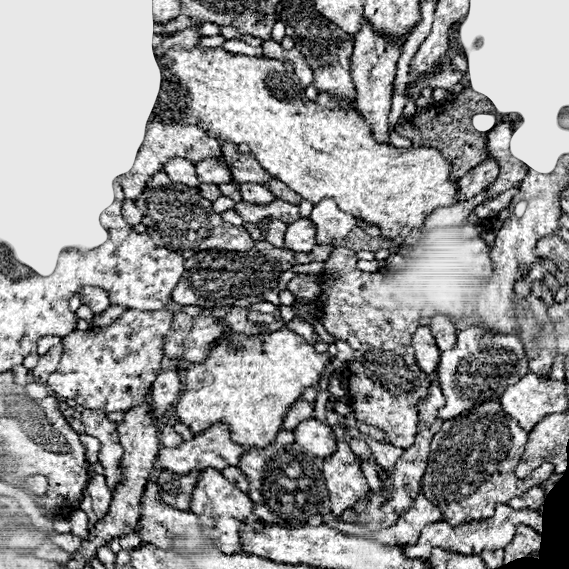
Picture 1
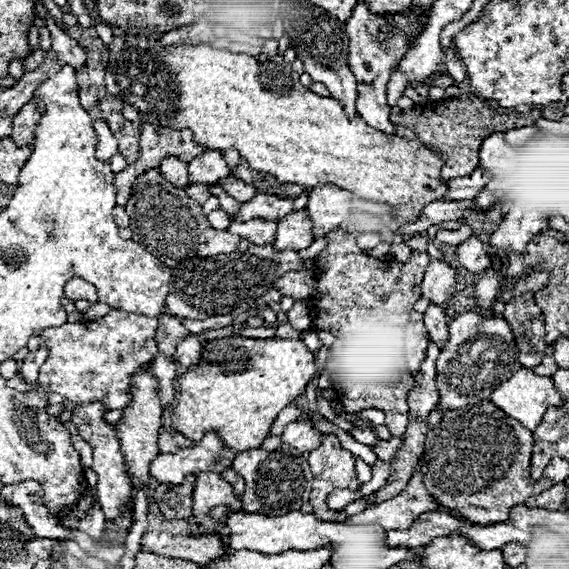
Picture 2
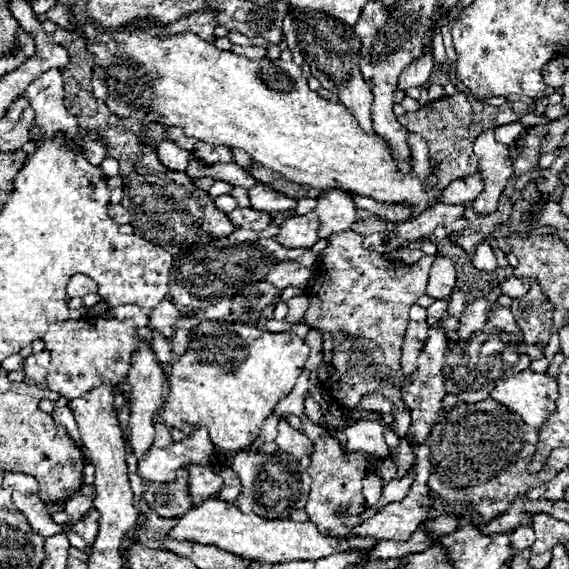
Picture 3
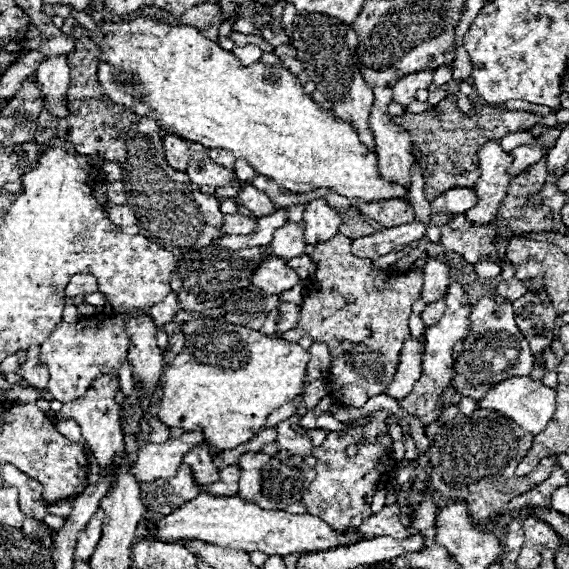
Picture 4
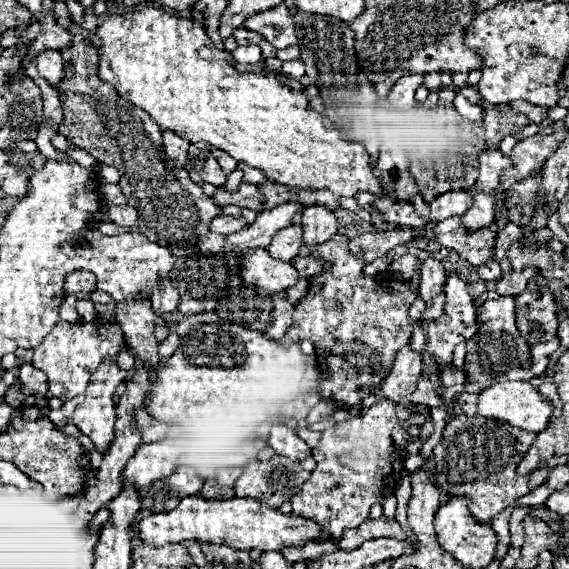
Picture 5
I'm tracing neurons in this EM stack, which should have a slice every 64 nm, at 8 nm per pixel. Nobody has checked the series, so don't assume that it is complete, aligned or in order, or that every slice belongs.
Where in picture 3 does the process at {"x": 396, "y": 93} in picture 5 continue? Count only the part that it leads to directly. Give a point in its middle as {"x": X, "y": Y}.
{"x": 414, "y": 76}

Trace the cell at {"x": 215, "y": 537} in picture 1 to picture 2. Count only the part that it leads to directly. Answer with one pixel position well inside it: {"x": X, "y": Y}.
{"x": 210, "y": 490}

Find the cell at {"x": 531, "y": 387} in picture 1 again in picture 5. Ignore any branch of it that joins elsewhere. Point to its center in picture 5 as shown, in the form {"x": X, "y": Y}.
{"x": 516, "y": 402}

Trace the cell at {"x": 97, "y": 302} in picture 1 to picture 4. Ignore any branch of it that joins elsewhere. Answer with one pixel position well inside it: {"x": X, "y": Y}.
{"x": 81, "y": 284}

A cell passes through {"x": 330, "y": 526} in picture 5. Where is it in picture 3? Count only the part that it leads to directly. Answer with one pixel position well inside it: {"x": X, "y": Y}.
{"x": 337, "y": 481}

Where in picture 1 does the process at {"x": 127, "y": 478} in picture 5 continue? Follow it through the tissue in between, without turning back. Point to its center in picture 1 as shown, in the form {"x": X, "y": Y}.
{"x": 214, "y": 449}

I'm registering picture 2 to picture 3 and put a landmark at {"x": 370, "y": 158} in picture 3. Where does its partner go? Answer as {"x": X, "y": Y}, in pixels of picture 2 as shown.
{"x": 361, "y": 154}

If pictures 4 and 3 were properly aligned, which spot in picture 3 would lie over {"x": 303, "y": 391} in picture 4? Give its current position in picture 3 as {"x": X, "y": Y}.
{"x": 298, "y": 387}

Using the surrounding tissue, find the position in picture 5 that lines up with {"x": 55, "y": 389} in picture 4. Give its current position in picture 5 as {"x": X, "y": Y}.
{"x": 55, "y": 389}

